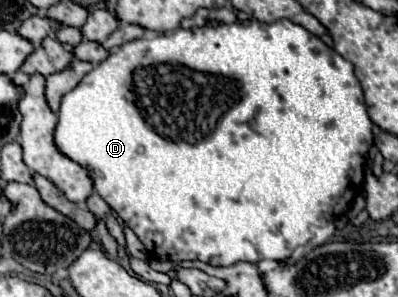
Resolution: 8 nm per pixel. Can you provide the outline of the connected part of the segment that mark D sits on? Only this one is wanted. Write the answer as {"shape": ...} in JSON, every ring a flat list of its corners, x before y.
{"shape":[[250,20,190,30,178,28,172,34,160,34,152,40,138,38,134,42,126,42,62,98,54,138,64,156,72,158,90,172,94,190,112,210,116,210,124,224,136,232,150,256,172,262,202,260,212,266,230,266,236,262,258,262,264,258,282,262,314,236,314,228,328,224,348,210,364,182,364,162,372,144,372,122,366,114,354,66,348,60,326,46,318,36,290,20,278,20,272,24]]}

